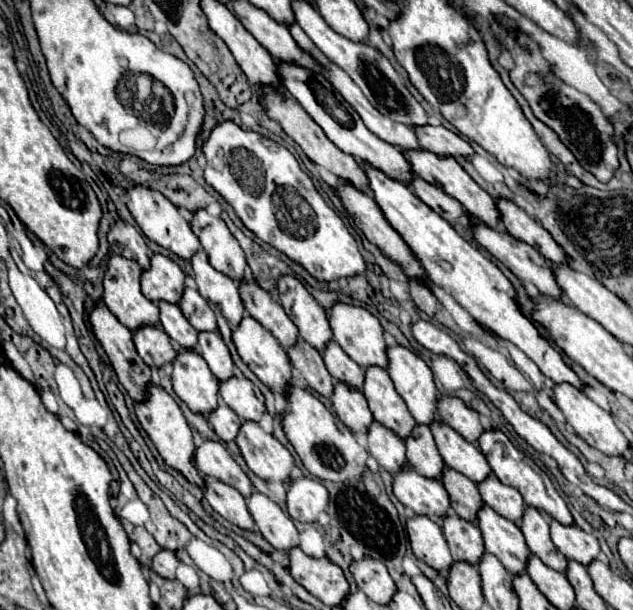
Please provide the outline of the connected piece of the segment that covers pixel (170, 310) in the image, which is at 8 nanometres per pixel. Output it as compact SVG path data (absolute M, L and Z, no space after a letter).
M158 301L160 307L160 323L164 327L164 331L168 333L168 337L184 349L194 349L196 347L196 335L198 331L188 323L188 319L184 319L184 313L180 311L180 307L176 303L168 303L168 301Z

